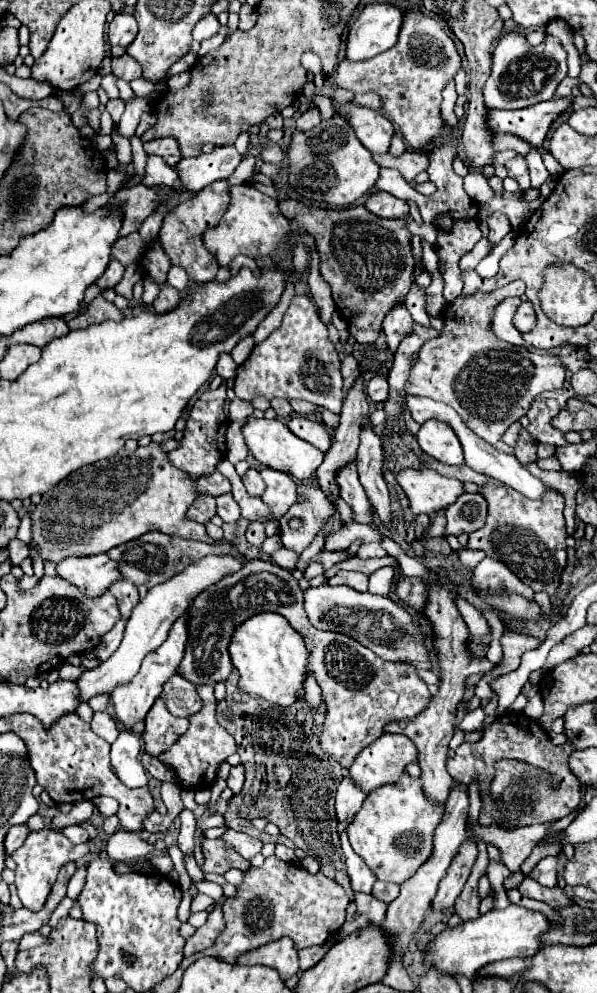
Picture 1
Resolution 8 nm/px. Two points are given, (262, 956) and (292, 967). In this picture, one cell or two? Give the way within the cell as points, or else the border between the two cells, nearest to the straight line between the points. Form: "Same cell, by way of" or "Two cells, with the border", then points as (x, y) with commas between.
Same cell, by way of (264, 953)

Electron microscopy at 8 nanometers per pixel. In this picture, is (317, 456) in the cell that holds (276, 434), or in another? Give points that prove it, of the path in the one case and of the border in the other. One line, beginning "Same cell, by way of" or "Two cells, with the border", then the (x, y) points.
Same cell, by way of (295, 448)

